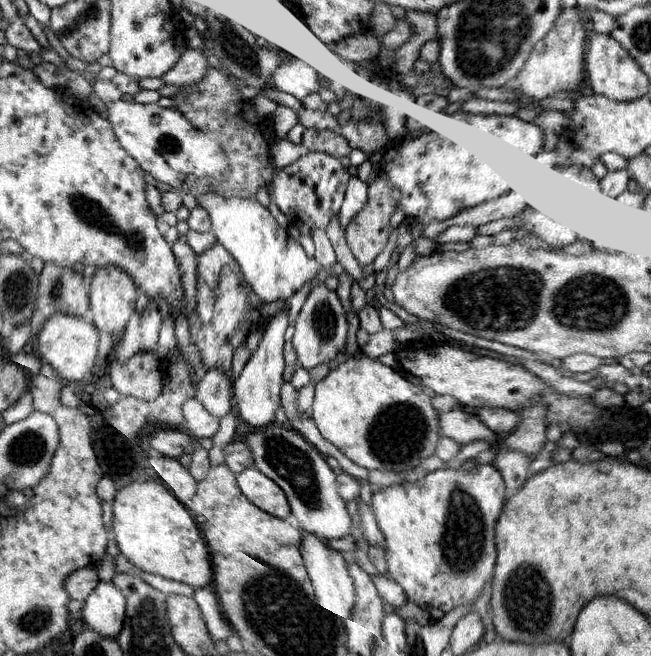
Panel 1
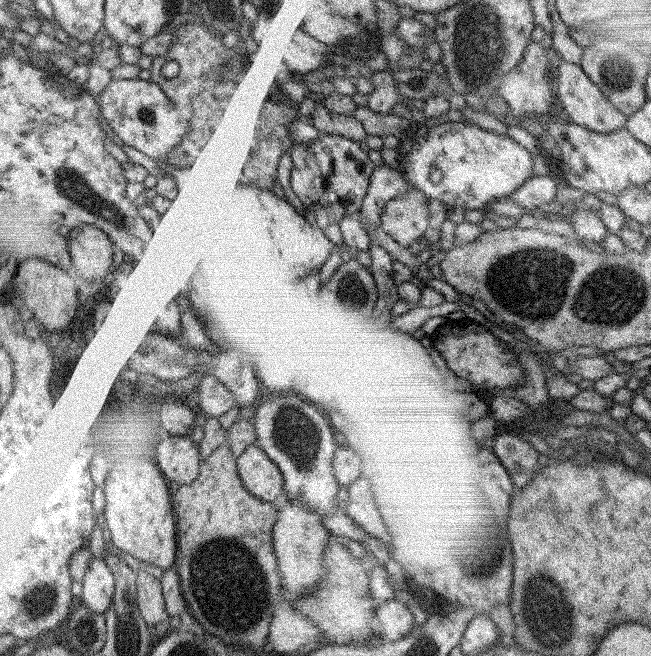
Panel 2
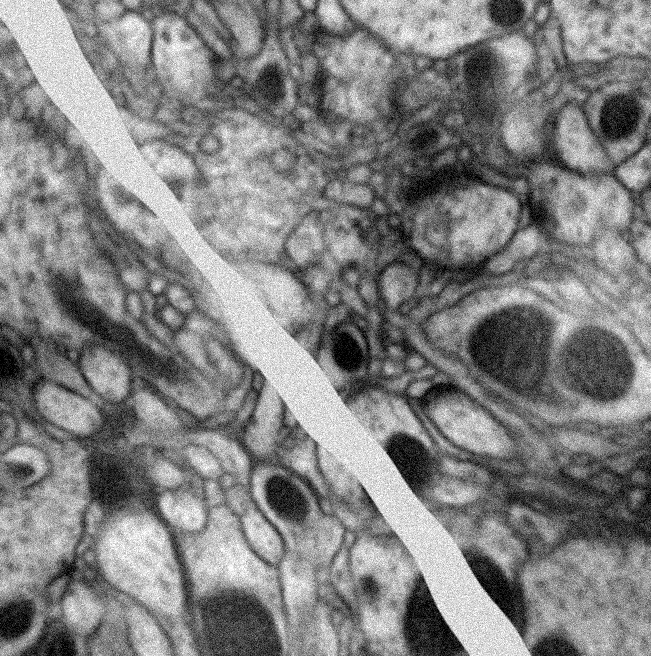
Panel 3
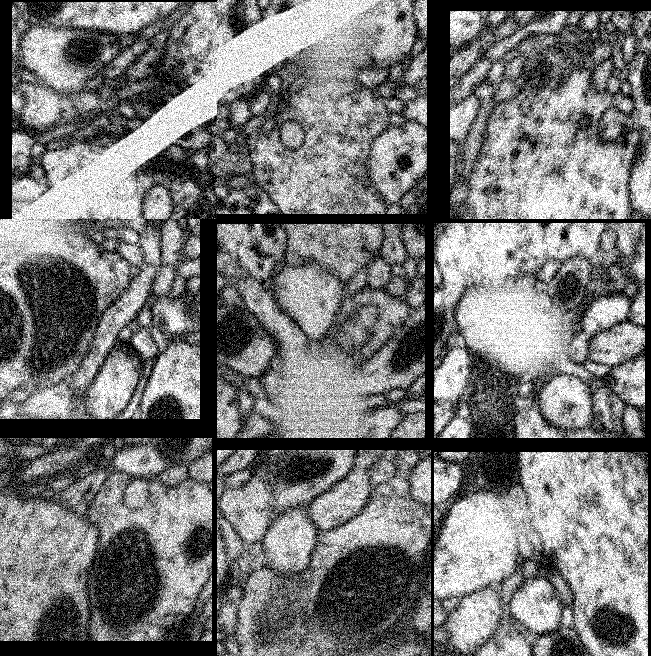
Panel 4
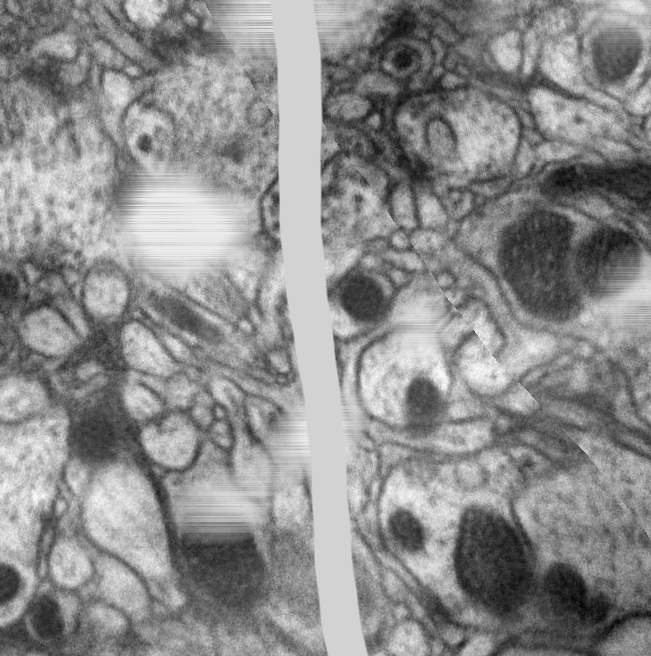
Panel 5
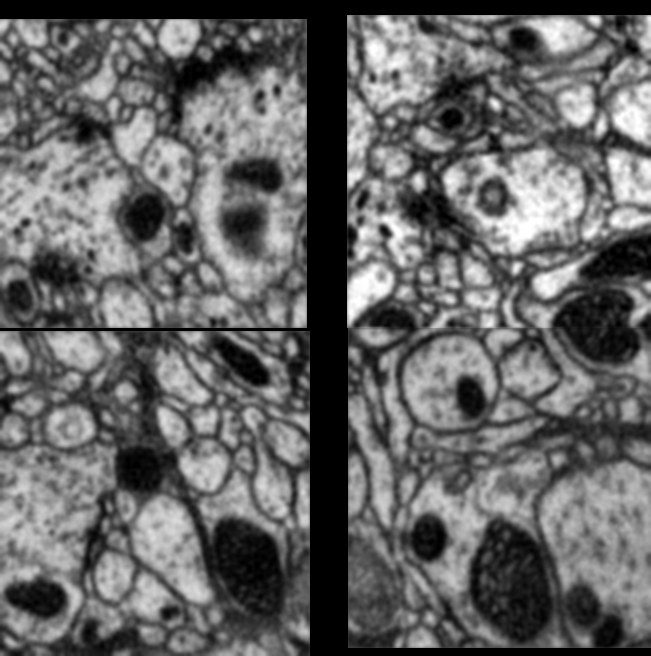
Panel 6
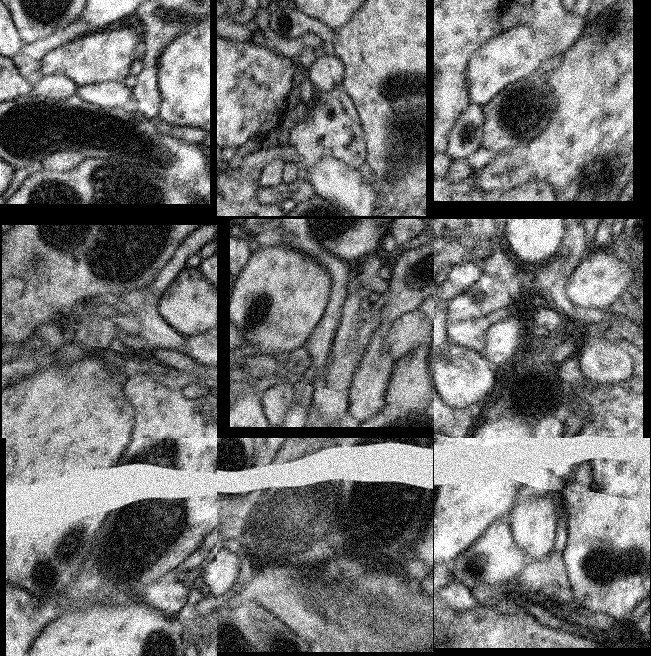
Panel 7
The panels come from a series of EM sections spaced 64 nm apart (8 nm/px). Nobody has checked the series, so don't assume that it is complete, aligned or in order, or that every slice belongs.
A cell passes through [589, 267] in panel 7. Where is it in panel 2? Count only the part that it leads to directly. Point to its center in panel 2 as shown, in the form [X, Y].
[53, 297]

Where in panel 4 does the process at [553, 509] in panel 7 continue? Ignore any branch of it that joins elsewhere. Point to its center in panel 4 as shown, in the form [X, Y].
[535, 611]

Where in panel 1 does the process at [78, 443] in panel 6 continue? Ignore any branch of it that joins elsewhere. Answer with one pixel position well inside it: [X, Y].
[22, 453]

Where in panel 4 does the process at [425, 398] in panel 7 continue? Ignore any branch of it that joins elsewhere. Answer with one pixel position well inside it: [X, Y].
[334, 507]

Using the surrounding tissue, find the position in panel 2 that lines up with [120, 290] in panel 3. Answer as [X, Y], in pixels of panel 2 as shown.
[120, 183]

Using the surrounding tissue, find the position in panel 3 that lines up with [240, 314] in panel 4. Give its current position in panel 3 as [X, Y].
[334, 328]

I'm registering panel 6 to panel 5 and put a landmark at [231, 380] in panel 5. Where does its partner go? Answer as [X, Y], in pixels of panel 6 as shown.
[257, 406]

